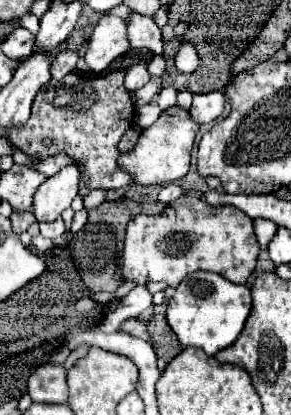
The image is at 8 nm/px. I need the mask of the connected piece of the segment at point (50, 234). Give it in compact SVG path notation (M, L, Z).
M58 218L58 220L54 220L54 222L42 222L40 224L40 234L42 236L46 236L46 238L58 238L58 236L62 236L64 234L64 222L62 222L62 218Z

